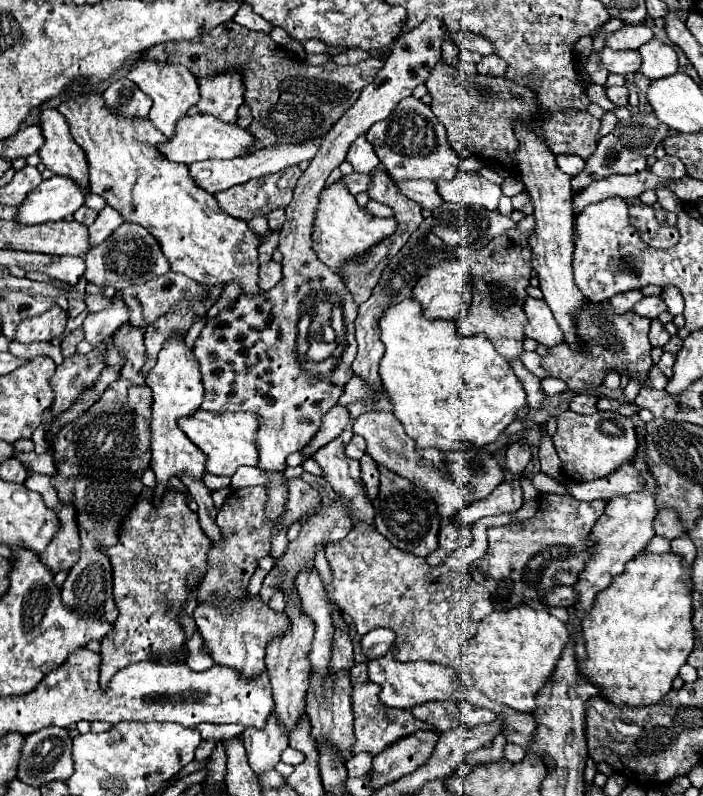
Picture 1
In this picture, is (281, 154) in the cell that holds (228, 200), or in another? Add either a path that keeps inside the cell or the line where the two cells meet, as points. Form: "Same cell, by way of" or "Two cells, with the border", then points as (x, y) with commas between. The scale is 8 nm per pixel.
Two cells, with the border (214, 195), (227, 191), (236, 185), (247, 183), (252, 179), (259, 179), (272, 173), (279, 173), (288, 167), (299, 165)

